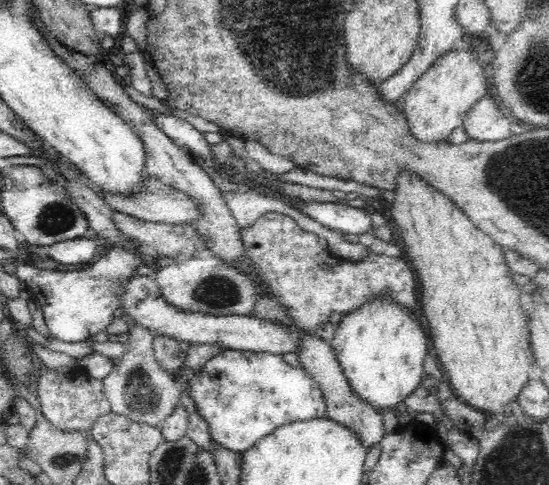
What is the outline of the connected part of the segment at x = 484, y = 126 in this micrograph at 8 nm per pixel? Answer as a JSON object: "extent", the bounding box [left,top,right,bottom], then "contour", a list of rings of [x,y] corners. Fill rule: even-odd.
{"extent":[463,93,514,140],"contour":[[[491,93],[475,102],[463,120],[470,139],[498,140],[512,135],[510,127],[514,122],[506,118],[500,107]]]}

